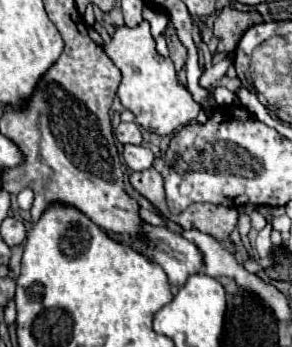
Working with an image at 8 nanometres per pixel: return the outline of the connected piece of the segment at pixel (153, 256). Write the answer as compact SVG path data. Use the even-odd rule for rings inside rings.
M140 222L140 232L134 234L134 236L128 236L128 234L116 234L116 232L106 232L112 240L120 242L120 244L126 244L134 250L138 250L140 254L144 254L148 260L152 260L154 264L158 264L166 276L168 276L168 282L170 286L174 288L180 288L186 284L186 278L190 274L198 274L198 272L204 272L204 262L202 262L202 254L200 250L188 242L186 238L182 238L180 234L176 232L170 232L166 226L152 226L148 222Z

